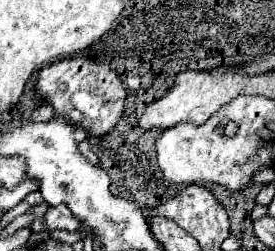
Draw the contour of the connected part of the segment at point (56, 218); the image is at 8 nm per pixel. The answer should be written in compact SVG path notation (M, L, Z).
M59 204L55 208L51 208L45 214L45 222L49 226L49 230L69 230L69 232L77 232L81 228L81 220L77 220L65 204Z

